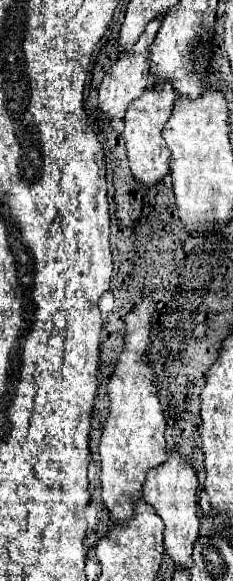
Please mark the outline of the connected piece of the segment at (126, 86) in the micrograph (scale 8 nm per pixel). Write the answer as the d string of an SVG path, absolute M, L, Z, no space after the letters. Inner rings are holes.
M163 16L153 18L147 24L147 28L143 30L143 34L139 36L137 44L131 50L127 50L125 54L121 54L117 58L117 62L105 72L105 78L99 88L99 110L103 110L107 116L121 120L125 116L129 102L133 102L137 96L141 96L141 92L145 92L145 86L149 84L149 46L155 40L155 34L161 26L161 20L163 20Z

